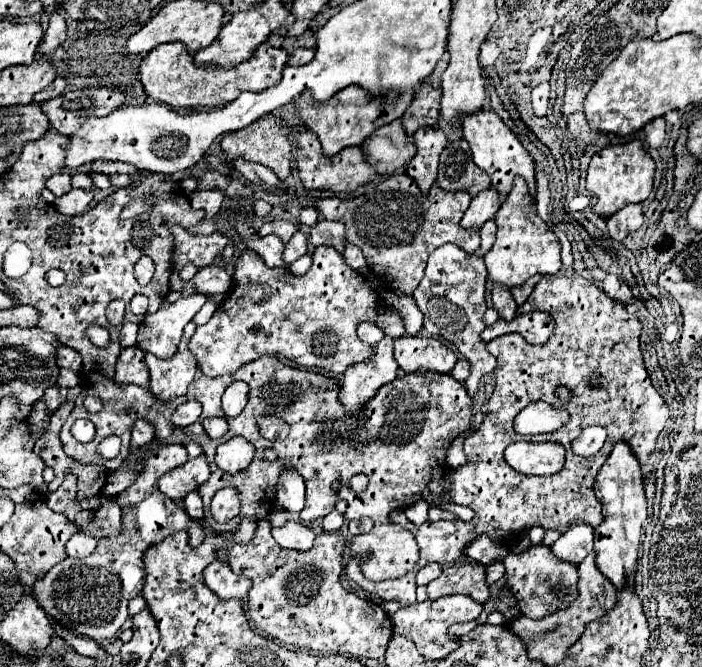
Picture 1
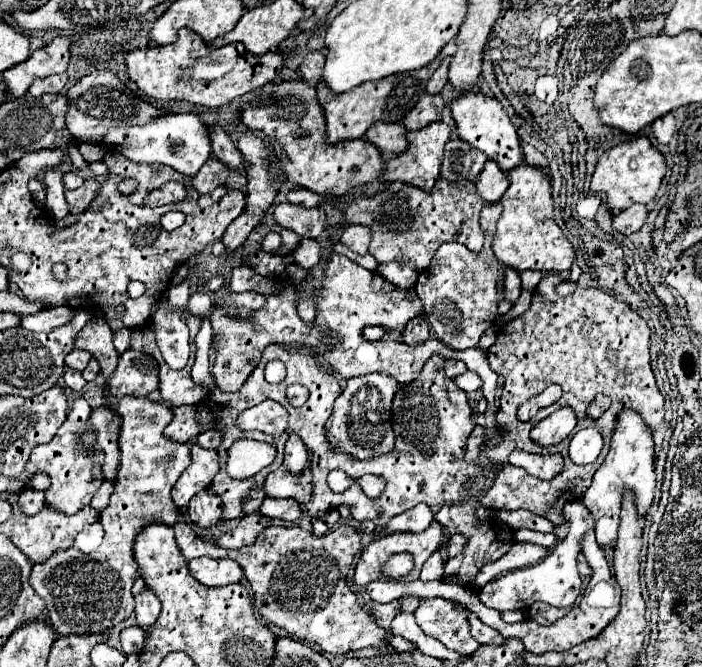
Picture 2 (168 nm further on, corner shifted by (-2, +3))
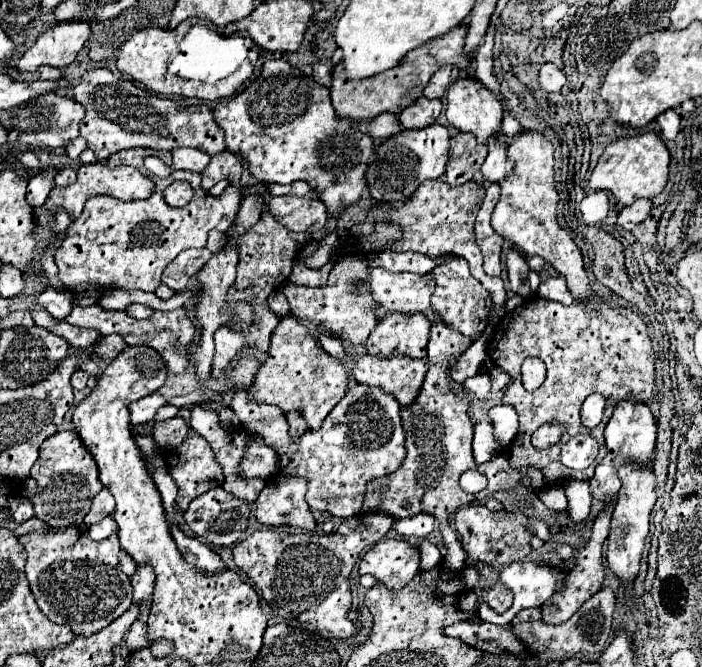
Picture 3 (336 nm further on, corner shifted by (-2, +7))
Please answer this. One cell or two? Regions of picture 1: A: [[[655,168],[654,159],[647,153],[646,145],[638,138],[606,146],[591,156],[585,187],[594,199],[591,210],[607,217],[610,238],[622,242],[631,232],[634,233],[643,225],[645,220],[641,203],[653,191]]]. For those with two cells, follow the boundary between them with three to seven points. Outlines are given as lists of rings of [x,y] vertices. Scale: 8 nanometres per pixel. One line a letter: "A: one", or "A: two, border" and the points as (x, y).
A: two, border (640, 203), (627, 204), (607, 217)

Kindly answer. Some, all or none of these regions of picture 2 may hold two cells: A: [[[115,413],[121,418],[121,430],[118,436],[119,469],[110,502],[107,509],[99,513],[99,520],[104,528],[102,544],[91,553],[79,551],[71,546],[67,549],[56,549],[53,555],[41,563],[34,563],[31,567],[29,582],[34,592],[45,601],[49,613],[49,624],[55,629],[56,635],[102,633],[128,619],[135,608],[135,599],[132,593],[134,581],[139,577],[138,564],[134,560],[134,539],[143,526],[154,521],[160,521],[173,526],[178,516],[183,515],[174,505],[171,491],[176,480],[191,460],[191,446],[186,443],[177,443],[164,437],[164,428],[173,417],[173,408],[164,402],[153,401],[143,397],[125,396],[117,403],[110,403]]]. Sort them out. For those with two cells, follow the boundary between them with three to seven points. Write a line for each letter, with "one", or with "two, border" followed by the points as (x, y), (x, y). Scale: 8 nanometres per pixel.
A: one

